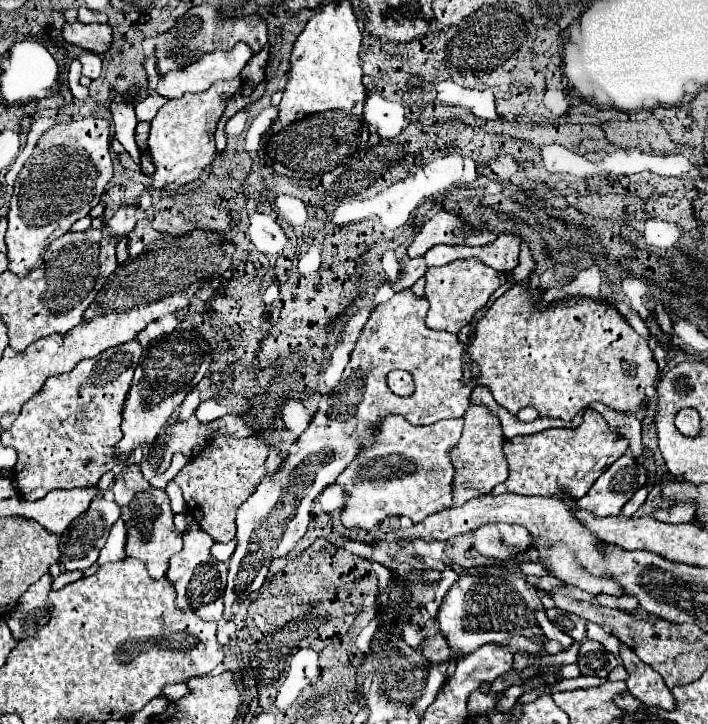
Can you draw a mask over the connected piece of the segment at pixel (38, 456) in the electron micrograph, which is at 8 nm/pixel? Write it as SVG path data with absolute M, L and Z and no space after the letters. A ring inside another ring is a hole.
M129 341L103 351L93 359L83 359L71 373L49 377L41 391L23 405L21 415L15 419L11 429L1 433L1 443L7 447L15 447L17 451L17 463L11 469L11 477L21 499L37 501L51 489L93 487L103 473L121 465L121 461L113 457L113 445L117 443L117 439L121 439L121 403L125 399L125 391L129 391L133 371L139 365L139 357L141 345L137 341Z

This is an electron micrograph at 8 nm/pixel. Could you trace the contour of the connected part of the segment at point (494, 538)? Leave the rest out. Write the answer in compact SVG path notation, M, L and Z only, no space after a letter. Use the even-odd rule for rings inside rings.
M491 523L485 527L479 527L475 531L475 549L485 555L499 561L511 561L519 555L527 553L533 539L529 531L521 525L509 525L509 523Z

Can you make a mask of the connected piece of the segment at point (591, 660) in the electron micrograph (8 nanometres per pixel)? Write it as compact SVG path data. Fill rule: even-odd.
M587 639L581 643L579 649L579 669L581 675L595 675L595 677L607 677L611 669L619 665L619 657L609 653L601 643Z

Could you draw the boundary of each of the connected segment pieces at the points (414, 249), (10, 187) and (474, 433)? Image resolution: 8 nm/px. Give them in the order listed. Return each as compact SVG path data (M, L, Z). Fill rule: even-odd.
M439 211L433 219L429 219L421 231L417 233L415 241L407 249L409 257L425 255L433 245L445 243L445 245L483 246L492 243L498 235L491 231L473 233L465 227L465 223L455 215L447 211Z
M41 117L37 119L35 122L33 122L30 128L30 131L28 133L28 136L27 136L25 147L23 148L19 156L16 158L16 161L11 166L10 170L7 172L5 176L7 187L4 193L4 198L6 200L6 203L8 203L9 200L11 199L11 196L14 192L15 180L17 179L18 173L20 172L23 165L25 164L25 161L33 153L41 135L47 129L52 127L54 124L55 124L55 120L53 120L52 118L45 118L45 117Z
M471 405L465 415L465 427L461 435L461 443L453 449L453 465L457 467L455 475L455 491L453 491L453 505L463 505L473 497L487 495L495 485L503 483L507 479L507 461L503 457L503 431L499 425L499 419L489 415L489 411L483 405Z

